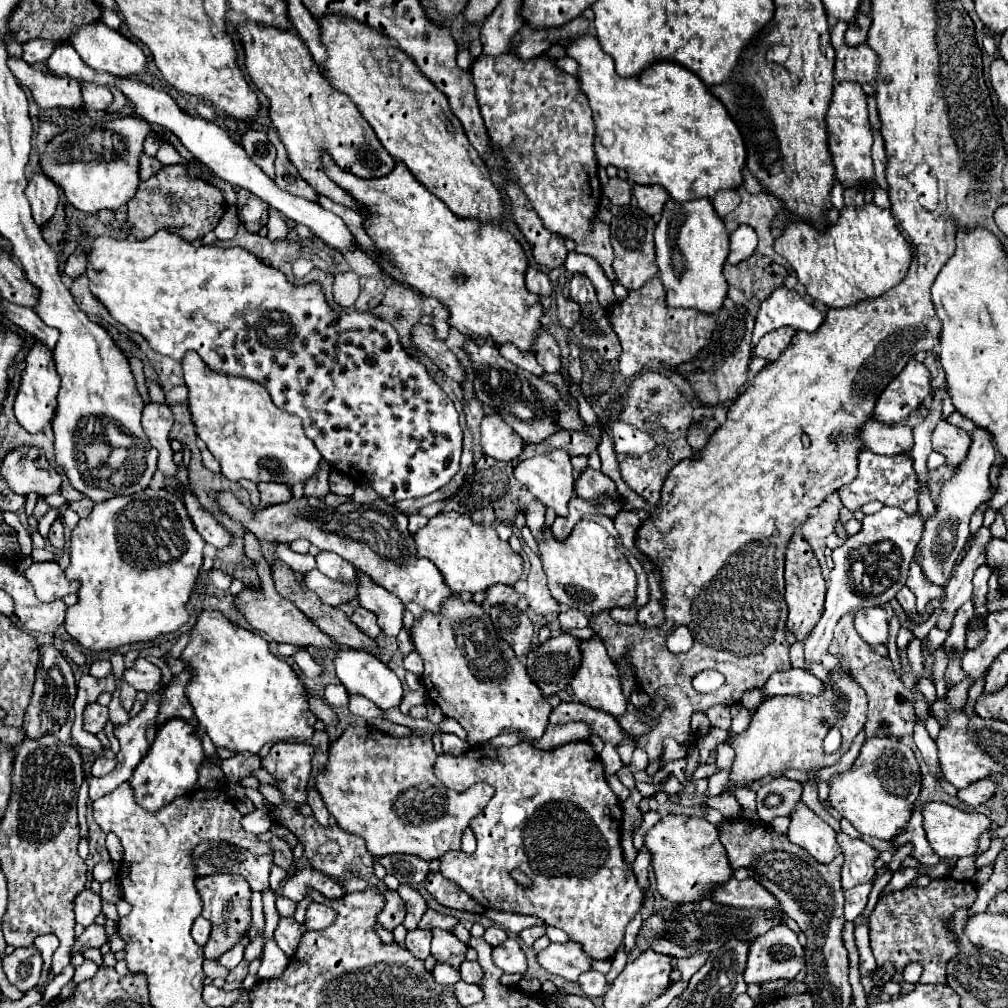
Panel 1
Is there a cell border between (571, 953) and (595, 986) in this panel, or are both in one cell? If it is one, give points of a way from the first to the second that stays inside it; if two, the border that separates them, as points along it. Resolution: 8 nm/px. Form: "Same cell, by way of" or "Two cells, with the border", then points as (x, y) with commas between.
Two cells, with the border (576, 982), (581, 974), (584, 974), (585, 972), (592, 970)

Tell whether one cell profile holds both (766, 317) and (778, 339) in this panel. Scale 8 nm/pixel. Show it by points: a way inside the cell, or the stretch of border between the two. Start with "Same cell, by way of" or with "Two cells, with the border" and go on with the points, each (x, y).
Two cells, with the border (754, 354), (755, 346), (757, 346), (759, 340), (765, 334), (782, 327), (791, 327), (796, 331)

